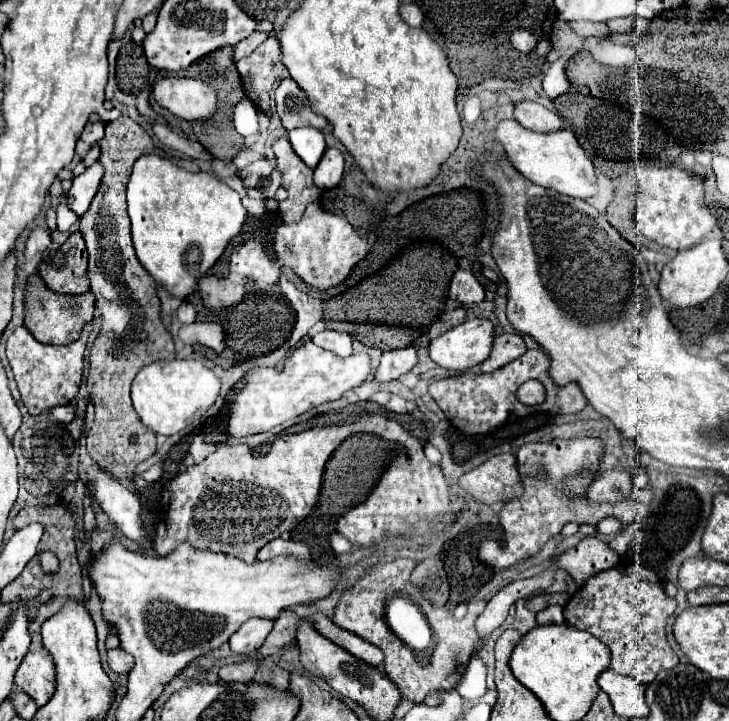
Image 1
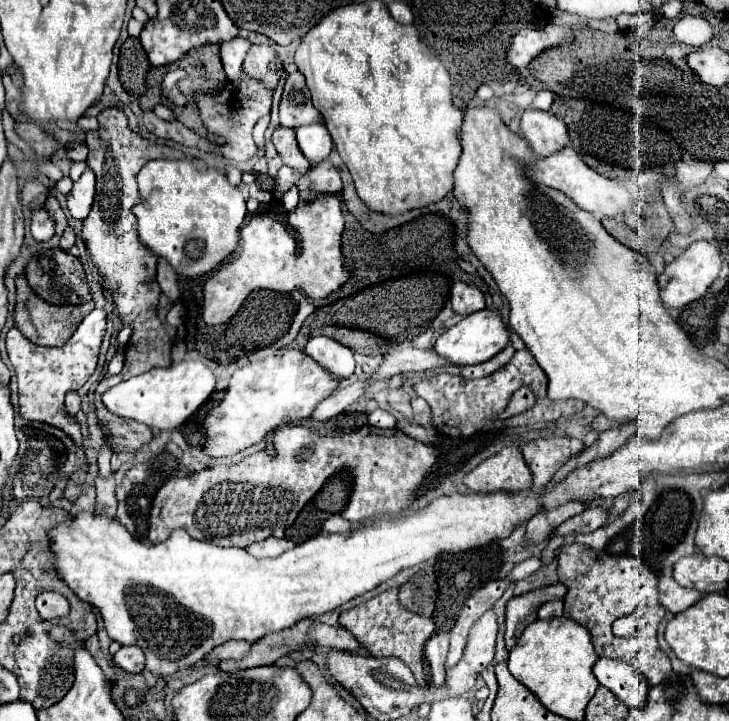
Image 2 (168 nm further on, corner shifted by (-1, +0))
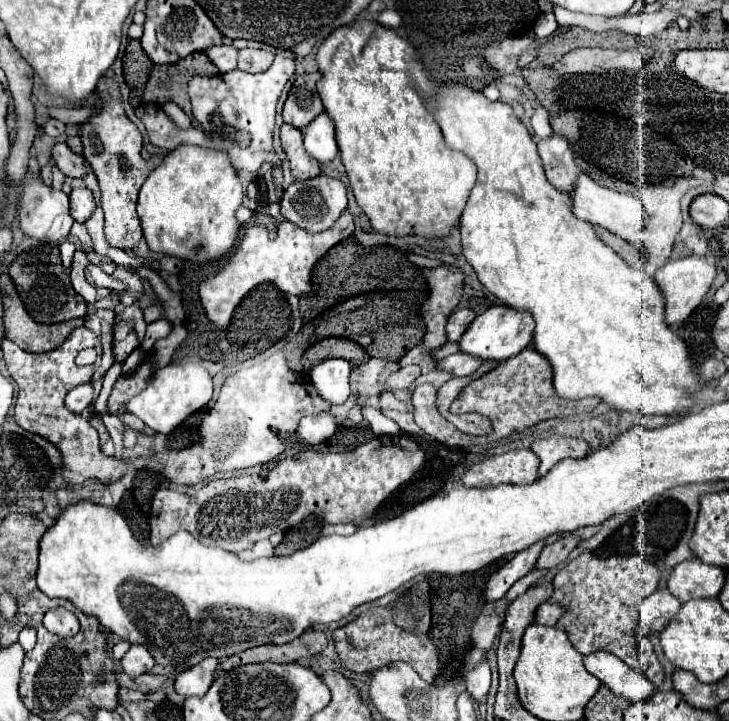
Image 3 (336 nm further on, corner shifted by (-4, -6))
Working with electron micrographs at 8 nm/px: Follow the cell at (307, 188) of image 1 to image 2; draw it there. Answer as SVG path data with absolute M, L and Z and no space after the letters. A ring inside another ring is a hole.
M287 127L275 129L273 145L275 145L283 165L289 165L293 171L297 171L301 175L311 169L311 163L305 159L305 155L301 153L301 149L295 141L295 131L293 129L287 129Z

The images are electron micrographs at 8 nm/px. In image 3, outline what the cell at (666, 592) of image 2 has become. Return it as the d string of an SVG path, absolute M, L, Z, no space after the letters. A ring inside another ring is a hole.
M658 589L650 597L642 601L640 617L638 617L638 635L650 637L652 633L662 631L662 627L668 625L668 621L678 613L680 601L668 593L666 589Z

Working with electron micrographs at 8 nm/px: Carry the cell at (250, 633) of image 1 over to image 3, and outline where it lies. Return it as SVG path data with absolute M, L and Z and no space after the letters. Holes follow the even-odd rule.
M208 657L202 663L198 663L198 665L186 669L184 673L180 673L174 681L176 693L180 693L184 697L190 697L190 695L200 695L202 697L214 681L216 665L218 665L218 659Z

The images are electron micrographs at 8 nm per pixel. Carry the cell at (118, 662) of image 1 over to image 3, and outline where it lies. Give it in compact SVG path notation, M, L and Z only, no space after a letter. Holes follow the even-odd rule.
M130 645L128 653L122 657L120 663L122 663L124 673L128 673L130 677L138 677L142 673L148 673L156 665L154 657L142 645Z

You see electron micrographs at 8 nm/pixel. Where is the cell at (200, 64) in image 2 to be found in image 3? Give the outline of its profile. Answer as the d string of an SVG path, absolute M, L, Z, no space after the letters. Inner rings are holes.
M204 53L188 55L172 65L154 65L142 101L162 105L170 99L192 118L191 102L186 92L187 83L194 75L218 75L218 69Z

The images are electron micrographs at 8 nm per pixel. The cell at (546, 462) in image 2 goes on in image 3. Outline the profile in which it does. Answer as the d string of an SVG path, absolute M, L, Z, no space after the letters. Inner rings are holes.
M554 435L532 443L532 451L540 457L540 477L544 477L564 457L584 457L590 447L584 439Z

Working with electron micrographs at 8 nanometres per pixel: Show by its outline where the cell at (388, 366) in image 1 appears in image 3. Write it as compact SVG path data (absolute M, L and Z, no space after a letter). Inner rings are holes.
M458 353L458 355L450 355L442 361L438 361L438 369L442 371L450 371L454 373L456 377L468 377L472 375L474 371L478 371L480 365L484 365L486 361L484 359L474 359L472 355L466 355L466 353Z

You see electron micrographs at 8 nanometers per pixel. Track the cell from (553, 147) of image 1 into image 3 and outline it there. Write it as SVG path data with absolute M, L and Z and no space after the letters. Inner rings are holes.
M582 173L578 177L578 187L572 193L572 203L574 203L574 215L578 219L584 219L592 225L600 225L600 227L608 229L610 233L622 237L624 241L632 243L634 247L642 245L642 233L648 227L648 213L634 195L626 195L626 193L618 193L618 191L600 187L586 173Z

